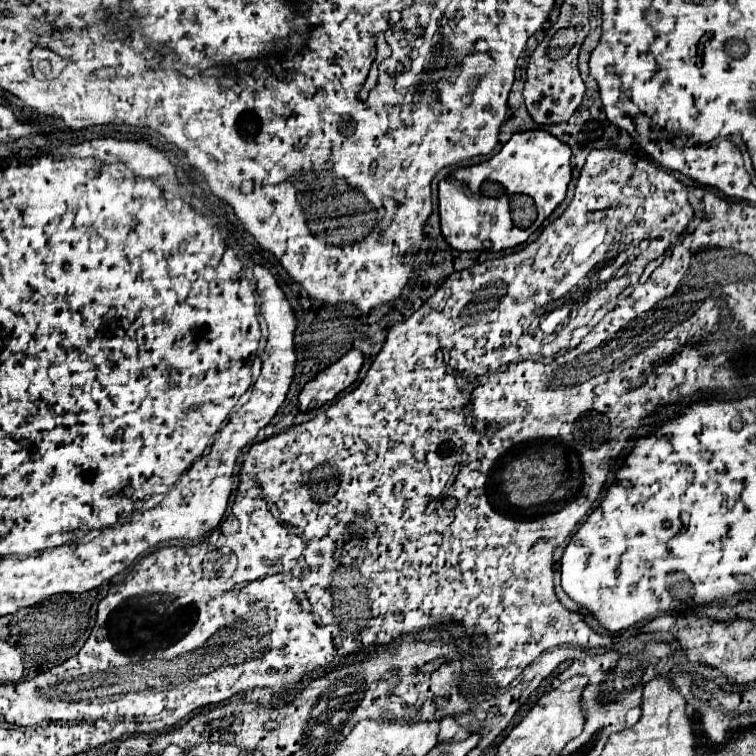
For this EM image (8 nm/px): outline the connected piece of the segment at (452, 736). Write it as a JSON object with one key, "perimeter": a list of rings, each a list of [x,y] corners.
{"perimeter":[[[445,716],[441,720],[441,732],[439,732],[439,740],[443,742],[451,742],[451,740],[463,740],[469,736],[469,730],[459,726],[457,720],[453,716]]]}

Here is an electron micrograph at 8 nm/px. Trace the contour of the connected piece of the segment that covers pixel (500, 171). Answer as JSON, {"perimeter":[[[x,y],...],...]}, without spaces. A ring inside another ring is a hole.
{"perimeter":[[[529,130],[513,134],[511,140],[491,160],[459,168],[451,178],[439,182],[439,214],[441,214],[443,238],[451,248],[461,252],[469,250],[501,252],[505,248],[515,248],[523,244],[535,230],[541,228],[541,224],[563,202],[571,180],[569,160],[571,160],[571,148],[545,130]],[[459,184],[467,184],[475,196],[467,196]]]}

